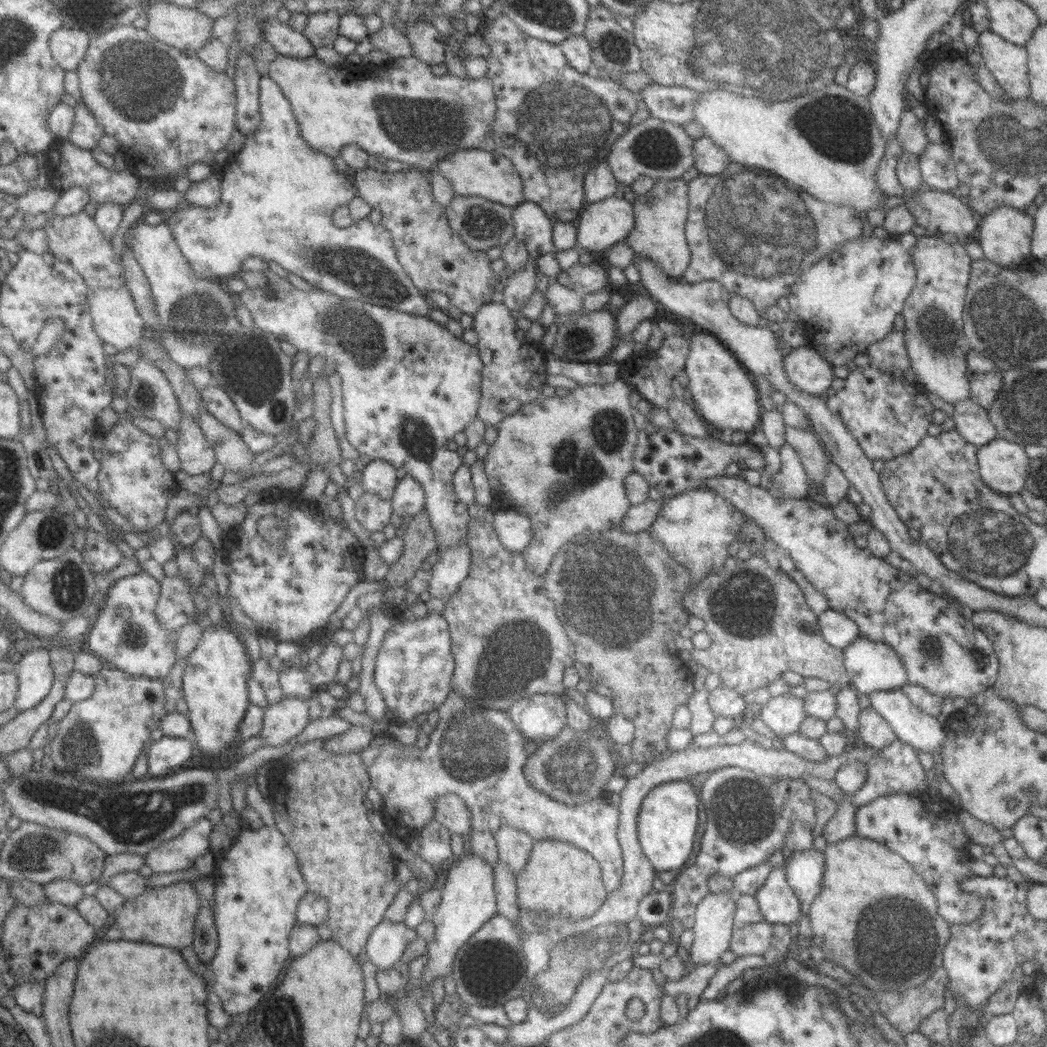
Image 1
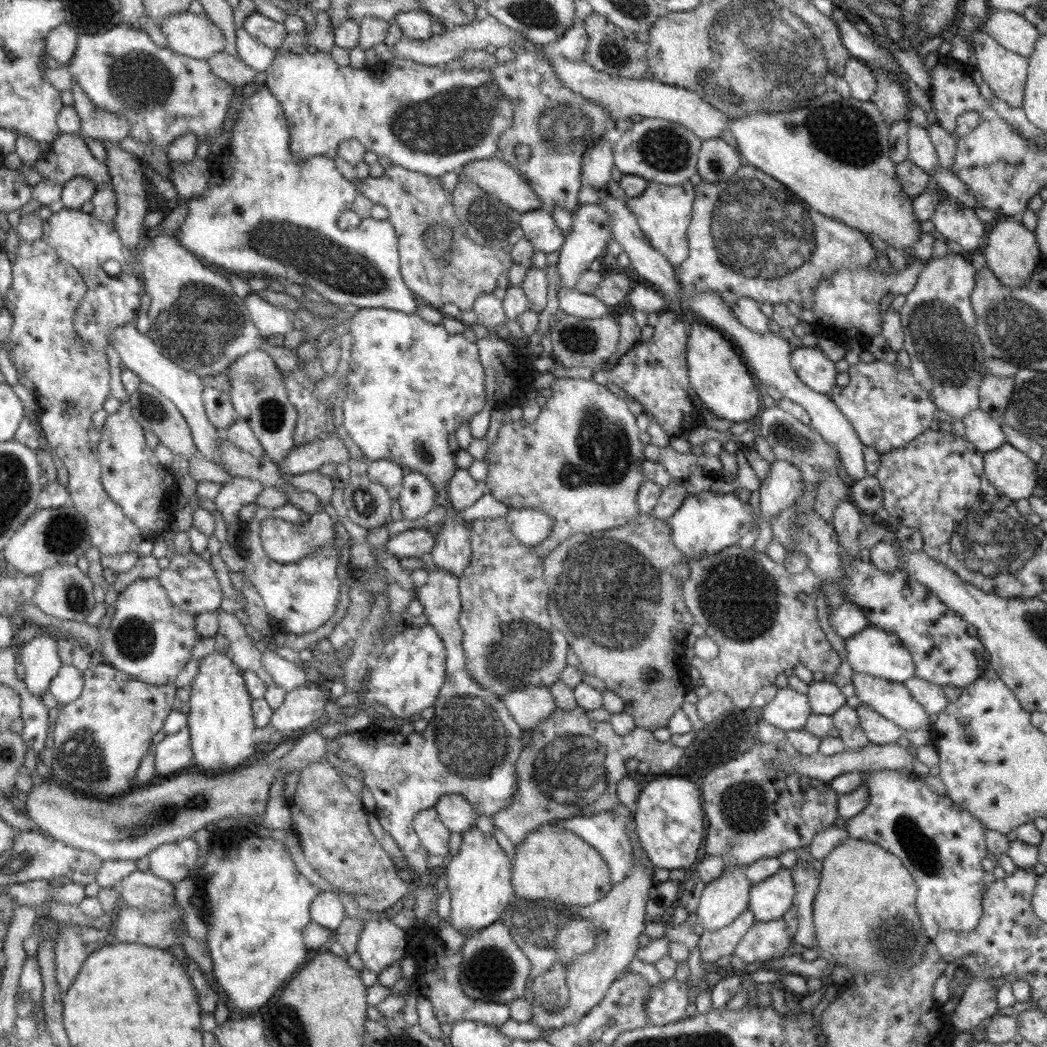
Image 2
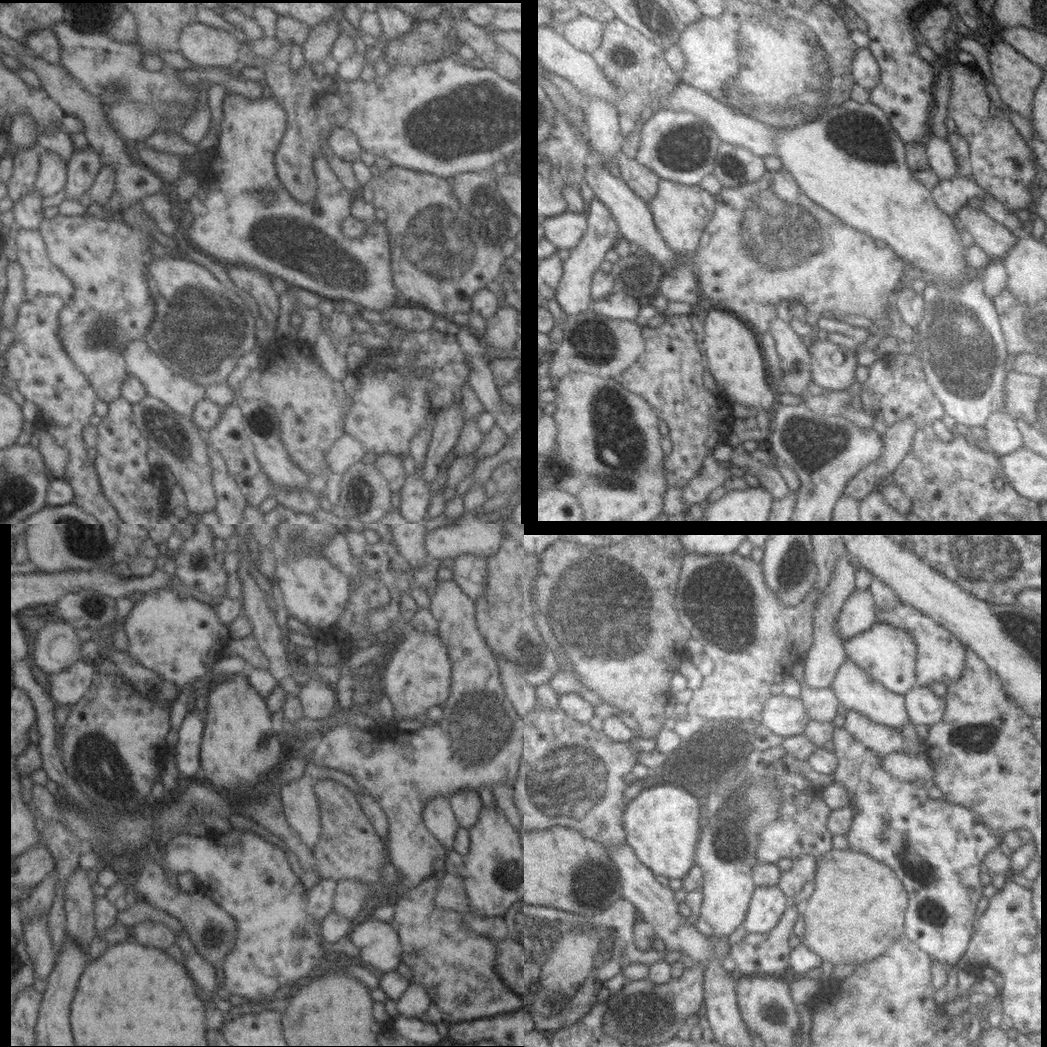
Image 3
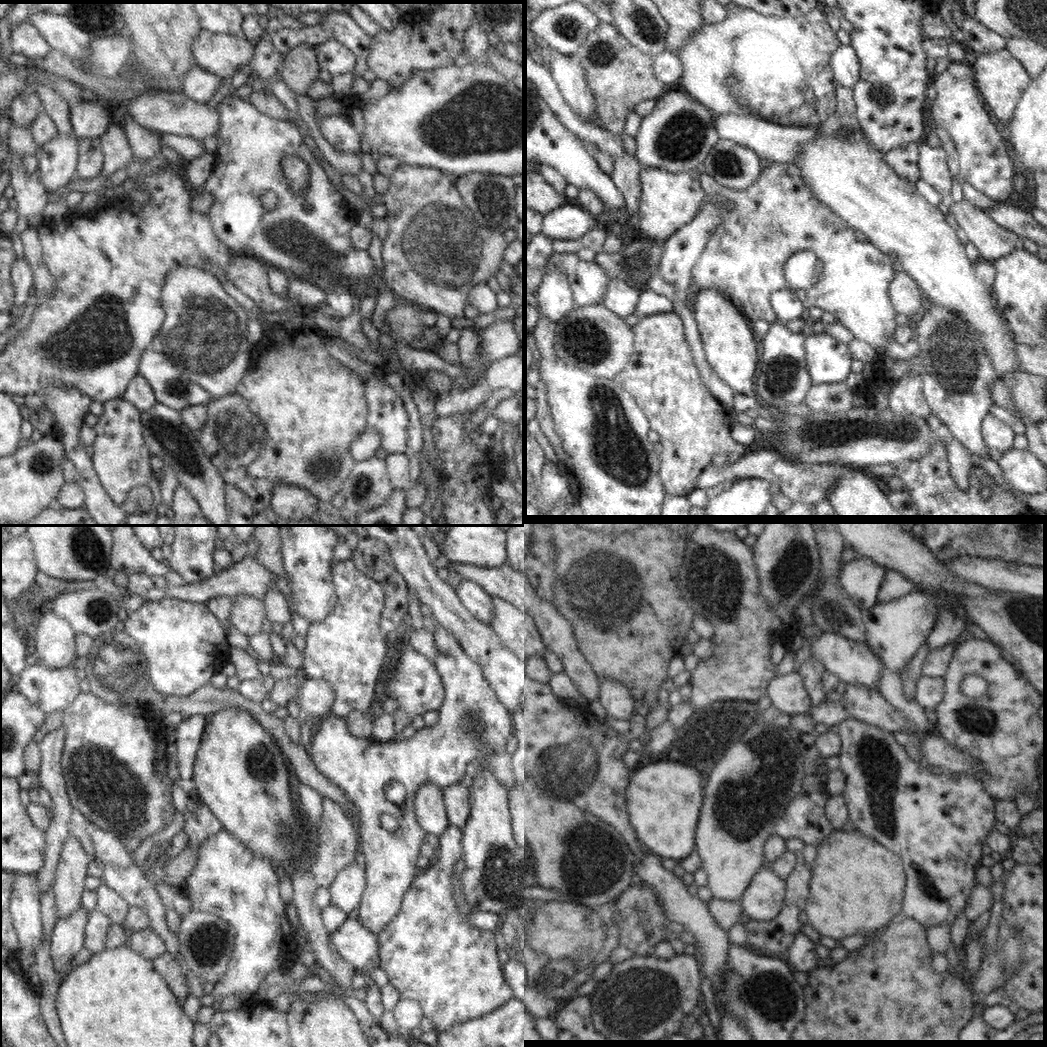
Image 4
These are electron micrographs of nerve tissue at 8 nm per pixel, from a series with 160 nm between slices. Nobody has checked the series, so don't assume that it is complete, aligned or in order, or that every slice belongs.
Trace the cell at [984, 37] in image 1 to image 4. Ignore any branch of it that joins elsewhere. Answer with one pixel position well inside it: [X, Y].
[1001, 80]

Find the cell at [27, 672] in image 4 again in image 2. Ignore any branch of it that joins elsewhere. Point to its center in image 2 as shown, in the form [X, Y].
[67, 684]

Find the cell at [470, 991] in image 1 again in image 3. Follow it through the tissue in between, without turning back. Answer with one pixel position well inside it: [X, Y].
[514, 965]

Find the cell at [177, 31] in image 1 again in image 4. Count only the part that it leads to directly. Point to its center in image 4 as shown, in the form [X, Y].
[222, 55]

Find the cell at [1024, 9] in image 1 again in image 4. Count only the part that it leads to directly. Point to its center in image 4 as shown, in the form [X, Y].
[1034, 57]

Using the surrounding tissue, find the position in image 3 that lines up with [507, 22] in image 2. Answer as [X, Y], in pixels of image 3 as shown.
[504, 24]

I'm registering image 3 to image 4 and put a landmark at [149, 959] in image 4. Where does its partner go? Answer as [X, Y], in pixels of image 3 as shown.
[157, 955]

